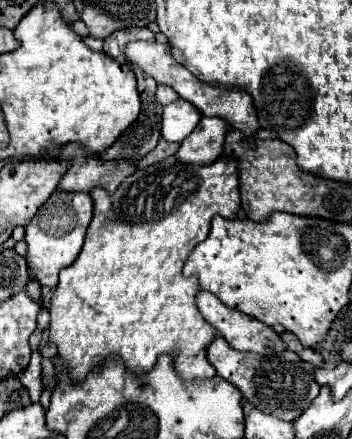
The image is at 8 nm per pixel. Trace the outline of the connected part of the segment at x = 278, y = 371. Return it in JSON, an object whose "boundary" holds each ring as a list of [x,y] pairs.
{"boundary":[[[220,336],[214,338],[214,342],[206,348],[208,362],[216,368],[218,376],[236,384],[246,400],[250,400],[256,408],[260,408],[266,414],[274,414],[280,420],[292,422],[296,416],[302,414],[302,410],[318,396],[320,386],[314,380],[314,366],[306,366],[304,360],[300,360],[294,352],[284,350],[280,354],[262,356],[262,354],[248,354],[238,352],[226,344]]]}

